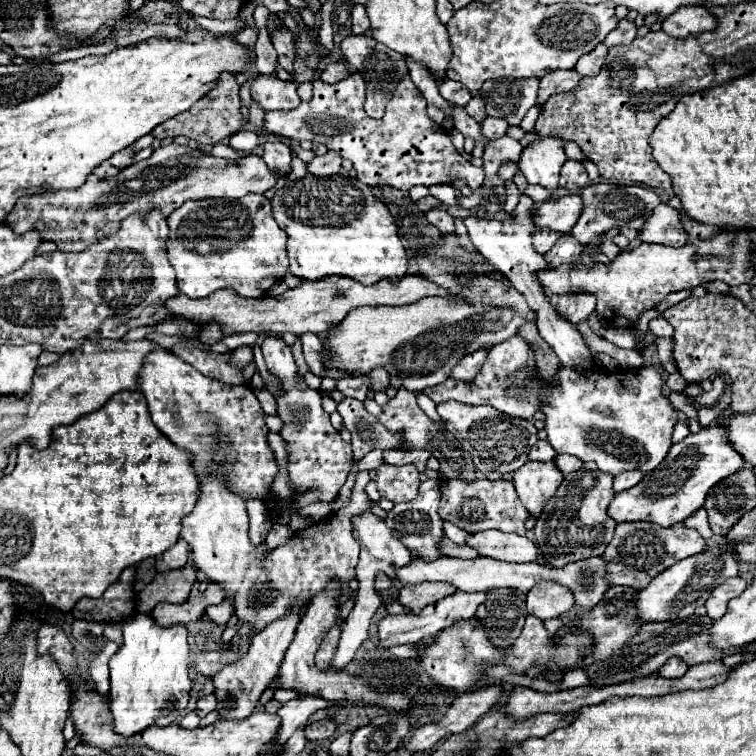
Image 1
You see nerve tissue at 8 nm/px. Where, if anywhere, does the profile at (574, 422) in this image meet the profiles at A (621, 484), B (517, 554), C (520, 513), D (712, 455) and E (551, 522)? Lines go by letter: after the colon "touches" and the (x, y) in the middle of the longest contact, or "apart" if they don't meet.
A: touches (629, 471)
B: apart
C: apart
D: touches (661, 461)
E: touches (598, 467)

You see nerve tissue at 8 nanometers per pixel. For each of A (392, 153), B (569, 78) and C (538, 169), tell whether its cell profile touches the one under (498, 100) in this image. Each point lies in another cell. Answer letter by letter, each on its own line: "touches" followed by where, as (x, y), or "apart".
A: apart
B: touches (537, 91)
C: apart

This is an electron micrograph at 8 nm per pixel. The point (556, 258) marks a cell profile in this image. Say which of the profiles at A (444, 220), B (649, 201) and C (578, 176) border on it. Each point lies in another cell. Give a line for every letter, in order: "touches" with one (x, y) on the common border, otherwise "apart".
A: apart
B: touches (576, 240)
C: apart

